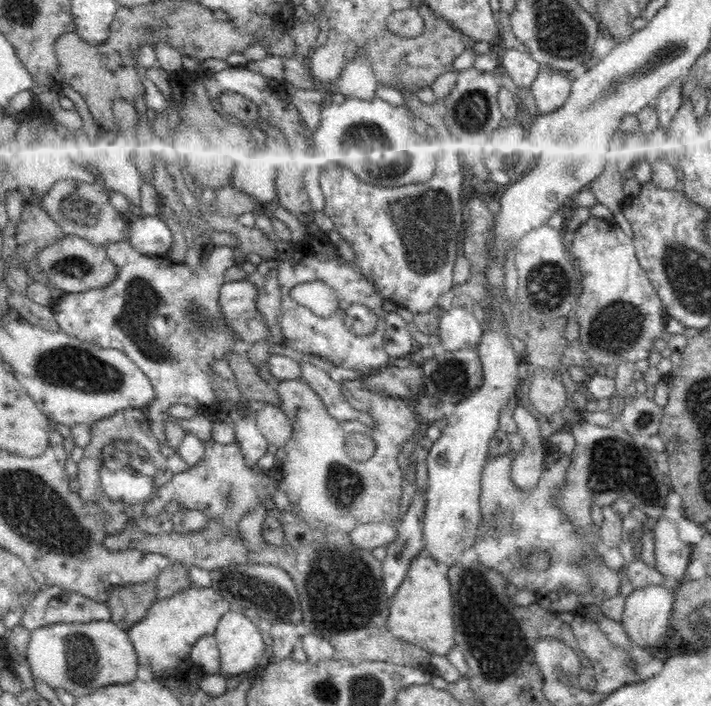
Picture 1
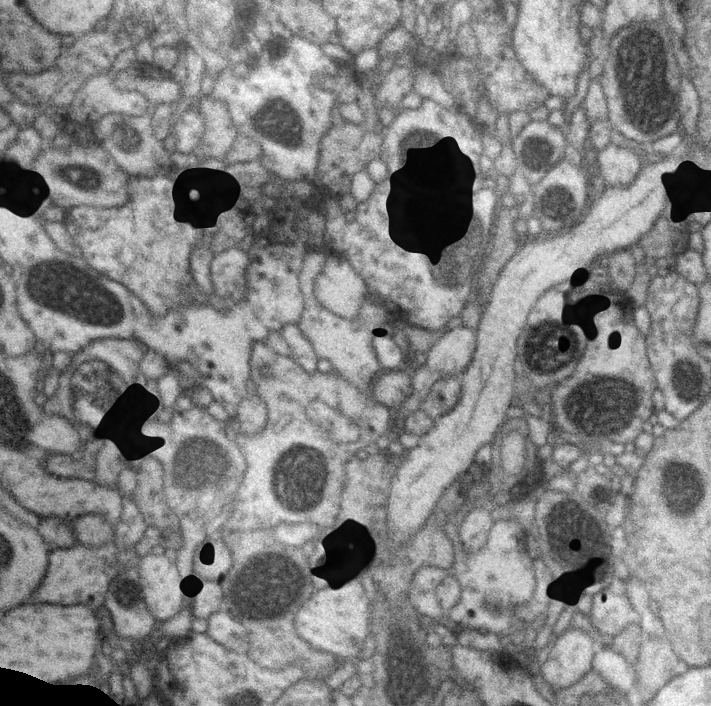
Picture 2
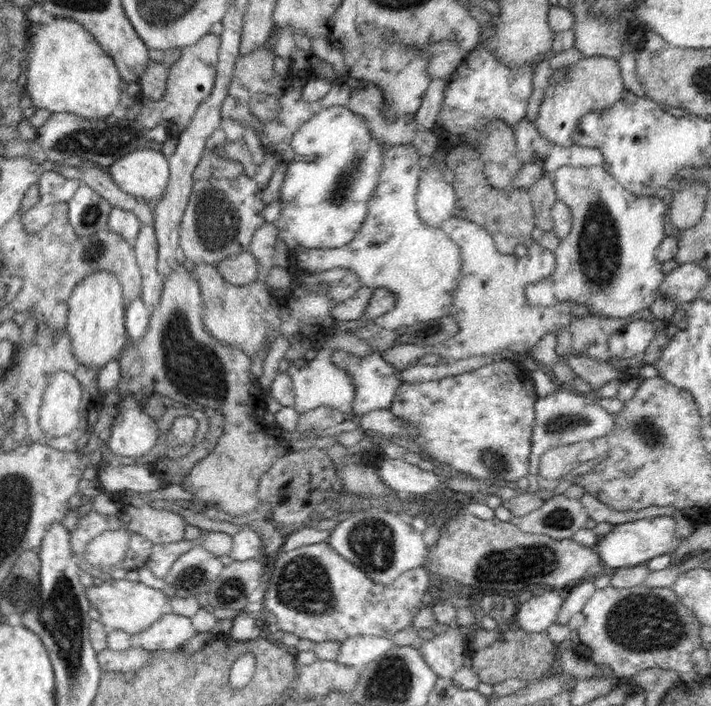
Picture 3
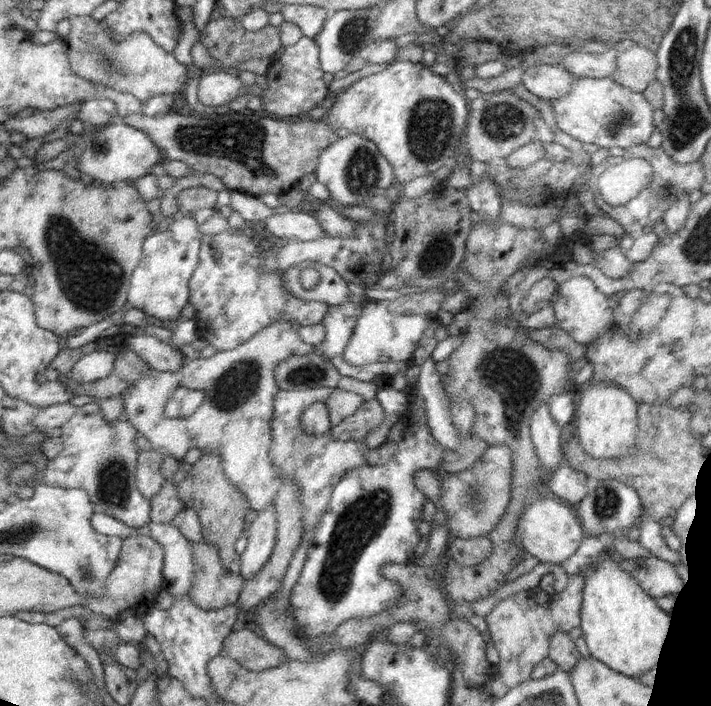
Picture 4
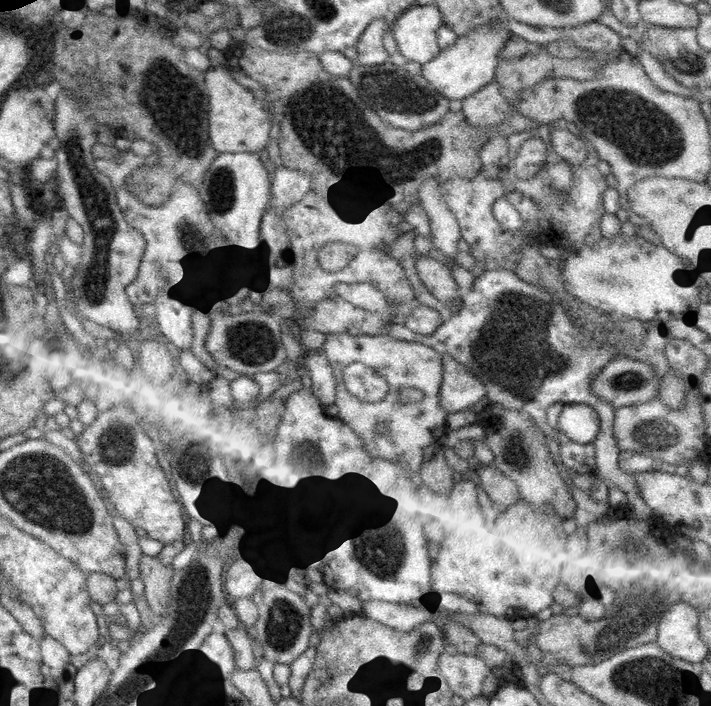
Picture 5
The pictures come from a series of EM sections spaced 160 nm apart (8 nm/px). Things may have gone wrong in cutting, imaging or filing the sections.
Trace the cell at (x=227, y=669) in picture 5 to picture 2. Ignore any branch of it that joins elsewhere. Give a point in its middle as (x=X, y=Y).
(x=618, y=165)

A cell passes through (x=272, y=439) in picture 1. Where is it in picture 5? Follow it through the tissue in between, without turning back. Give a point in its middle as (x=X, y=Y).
(x=436, y=277)

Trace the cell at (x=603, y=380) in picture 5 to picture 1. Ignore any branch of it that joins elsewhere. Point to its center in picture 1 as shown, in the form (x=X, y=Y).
(x=73, y=265)

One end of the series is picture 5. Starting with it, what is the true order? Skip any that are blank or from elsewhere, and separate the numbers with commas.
5, 1, 2, 3, 4

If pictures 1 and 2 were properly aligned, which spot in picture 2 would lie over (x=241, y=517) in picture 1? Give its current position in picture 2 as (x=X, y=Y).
(x=193, y=477)

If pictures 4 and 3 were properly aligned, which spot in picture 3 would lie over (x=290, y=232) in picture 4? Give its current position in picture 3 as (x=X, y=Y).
(x=437, y=475)

